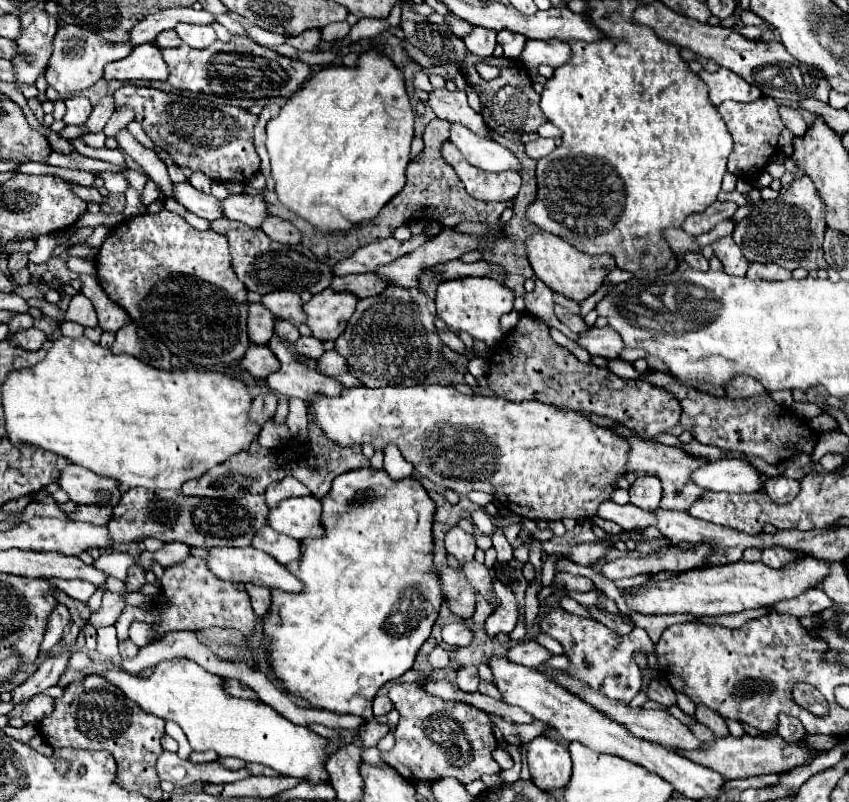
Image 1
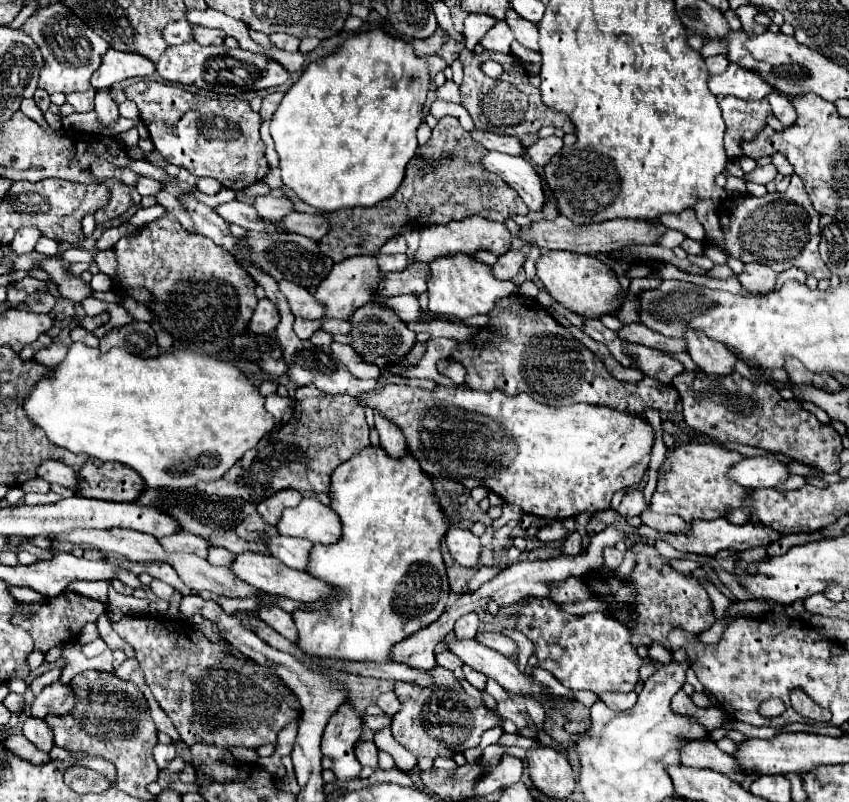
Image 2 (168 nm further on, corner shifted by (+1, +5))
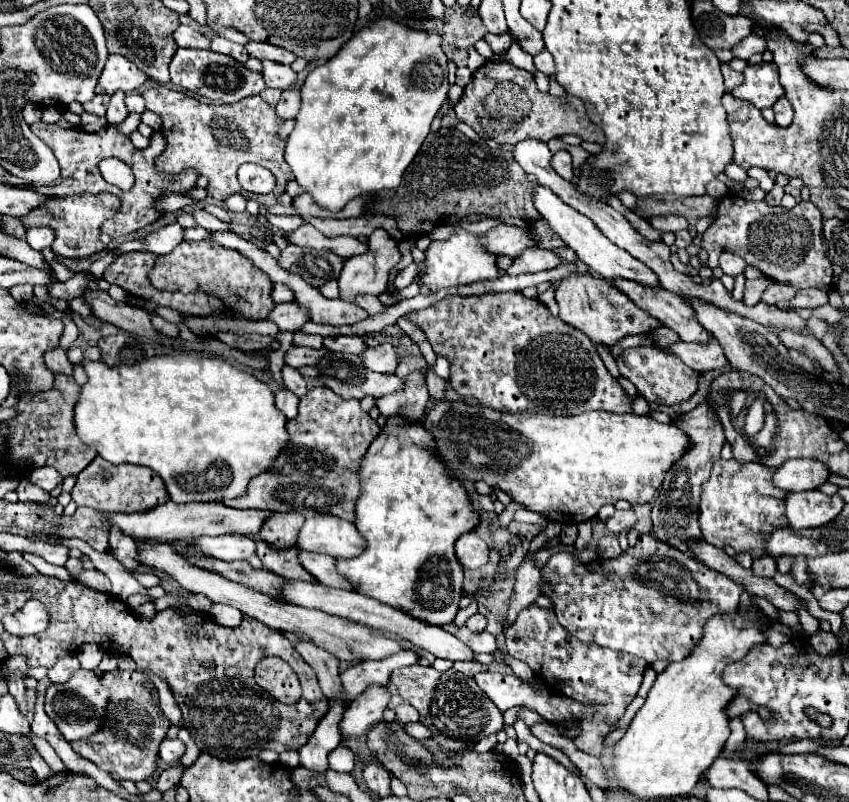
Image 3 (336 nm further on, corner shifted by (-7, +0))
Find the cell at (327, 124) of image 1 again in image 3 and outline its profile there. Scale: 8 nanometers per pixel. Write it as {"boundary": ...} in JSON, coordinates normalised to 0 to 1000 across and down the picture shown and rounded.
{"boundary":[[[458,22],[444,25],[437,32],[430,32],[428,37],[423,37],[423,42],[418,42],[413,47],[413,52],[409,52],[409,57],[404,57],[404,62],[399,62],[399,67],[395,67],[392,72],[388,72],[383,80],[373,82],[371,87],[364,90],[364,95],[359,97],[357,107],[355,107],[355,137],[347,147],[347,160],[338,172],[336,180],[336,200],[343,207],[343,214],[347,219],[347,227],[362,239],[366,242],[366,247],[371,249],[371,254],[397,264],[402,262],[411,249],[425,244],[425,242],[437,242],[437,239],[449,239],[449,237],[465,237],[472,229],[475,214],[479,212],[479,207],[484,204],[484,200],[491,195],[496,180],[501,177],[505,162],[508,162],[508,152],[515,145],[522,125],[527,122],[527,112],[529,112],[529,102],[527,102],[527,70],[519,62],[519,45],[515,40],[498,40],[498,37],[484,37],[477,35]]]}

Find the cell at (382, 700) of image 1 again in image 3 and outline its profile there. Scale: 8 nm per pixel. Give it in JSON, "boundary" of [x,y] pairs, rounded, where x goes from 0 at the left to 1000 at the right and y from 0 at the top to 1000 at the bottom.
{"boundary":[[[470,878],[468,883],[465,883],[465,890],[468,890],[468,898],[470,900],[491,900],[494,895],[494,890],[491,890],[491,885],[486,883],[486,880],[482,880],[482,878]]]}

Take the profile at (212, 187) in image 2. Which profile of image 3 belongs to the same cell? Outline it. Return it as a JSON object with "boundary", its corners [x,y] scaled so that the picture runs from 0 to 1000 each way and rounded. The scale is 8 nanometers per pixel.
{"boundary":[[[272,242],[265,247],[265,257],[274,264],[286,264],[289,262],[289,247],[284,242]]]}

